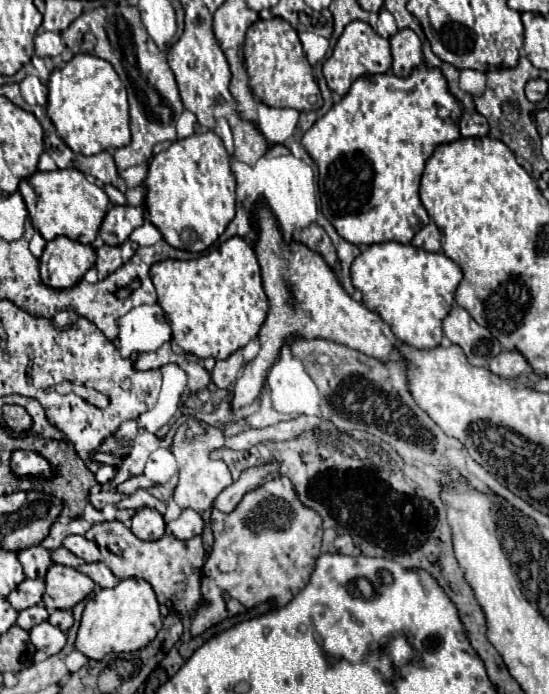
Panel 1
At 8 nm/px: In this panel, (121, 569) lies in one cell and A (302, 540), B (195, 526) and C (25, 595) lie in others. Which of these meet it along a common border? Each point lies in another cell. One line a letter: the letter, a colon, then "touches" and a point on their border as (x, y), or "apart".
A: touches (201, 590)
B: touches (180, 538)
C: apart

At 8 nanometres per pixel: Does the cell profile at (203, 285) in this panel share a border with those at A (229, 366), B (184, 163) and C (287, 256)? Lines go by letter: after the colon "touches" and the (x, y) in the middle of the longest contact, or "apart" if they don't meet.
A: touches (229, 355)
B: touches (208, 250)
C: touches (263, 287)

